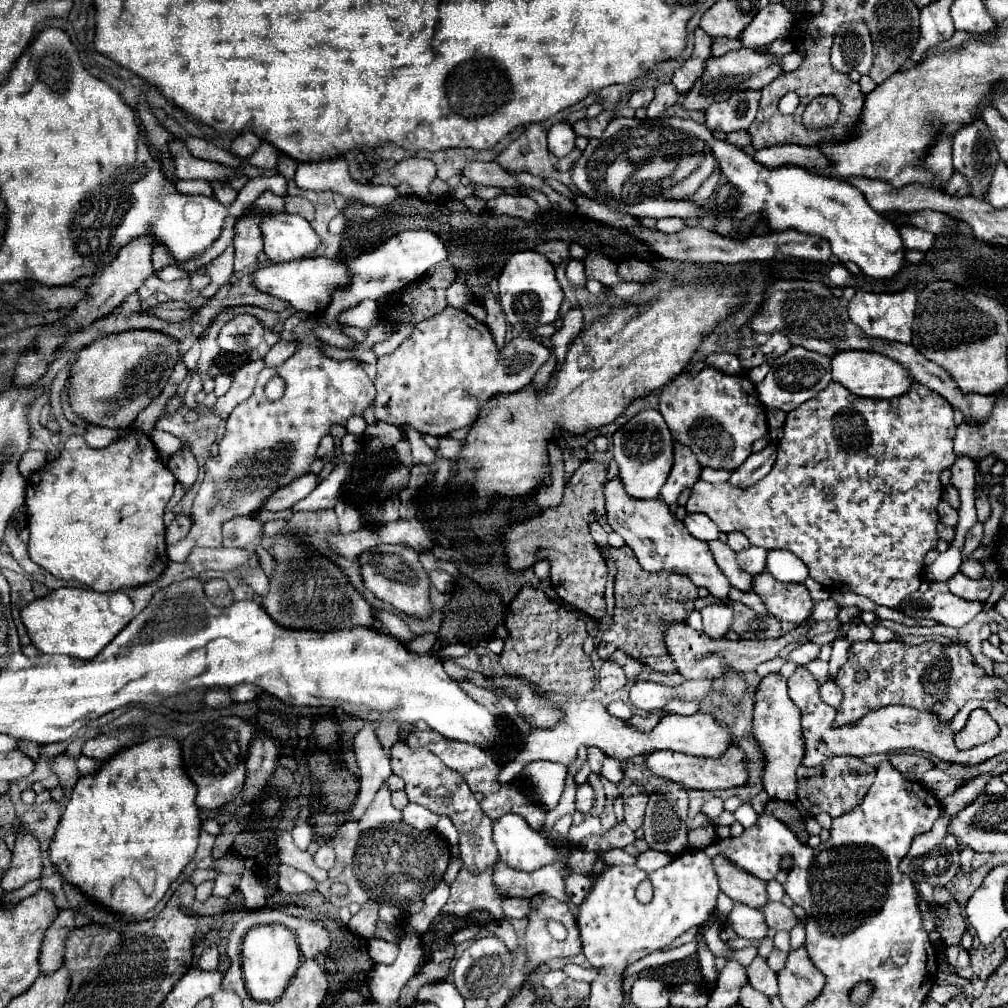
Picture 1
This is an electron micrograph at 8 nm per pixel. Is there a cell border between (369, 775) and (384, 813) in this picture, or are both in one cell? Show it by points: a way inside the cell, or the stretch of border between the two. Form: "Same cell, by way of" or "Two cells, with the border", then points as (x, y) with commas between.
Two cells, with the border (357, 821), (361, 819), (365, 811), (370, 807), (382, 785), (387, 782)

